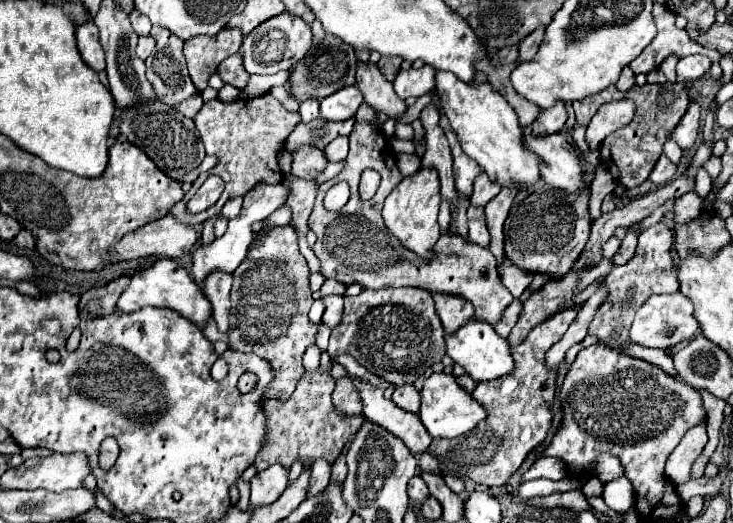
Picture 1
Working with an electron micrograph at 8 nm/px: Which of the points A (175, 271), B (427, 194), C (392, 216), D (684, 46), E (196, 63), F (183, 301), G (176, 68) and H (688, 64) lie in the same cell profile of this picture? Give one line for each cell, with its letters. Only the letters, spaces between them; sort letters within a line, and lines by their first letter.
A F
B C
D
E
G
H

